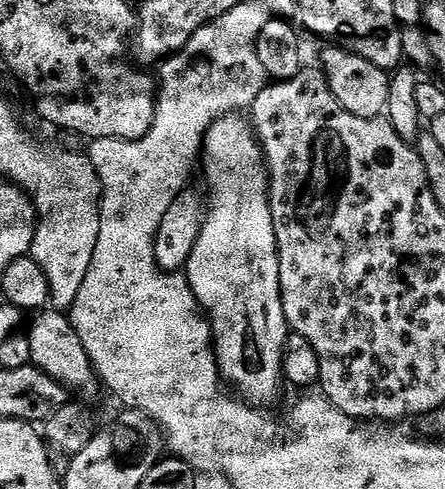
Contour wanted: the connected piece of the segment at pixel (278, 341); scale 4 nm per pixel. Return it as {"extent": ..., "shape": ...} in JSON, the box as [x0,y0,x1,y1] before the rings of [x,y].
{"extent":[184,115,292,403],"shape":[[[227,115],[224,117],[218,118],[218,120],[214,121],[212,123],[212,127],[209,129],[209,131],[206,132],[206,139],[202,142],[202,148],[200,152],[200,169],[203,169],[204,172],[206,172],[206,185],[208,188],[211,189],[210,193],[210,205],[208,201],[208,208],[205,210],[204,216],[202,218],[202,230],[198,233],[198,238],[196,239],[196,247],[192,247],[192,253],[188,260],[185,263],[184,266],[184,276],[186,278],[186,281],[188,284],[192,287],[192,291],[196,295],[196,299],[198,300],[198,308],[203,310],[205,313],[205,316],[208,318],[210,323],[210,332],[212,334],[212,340],[214,343],[214,355],[218,358],[218,371],[219,374],[225,382],[227,386],[235,385],[237,392],[241,394],[245,400],[251,402],[251,403],[270,403],[266,401],[270,401],[274,397],[274,392],[278,389],[278,381],[281,382],[283,380],[282,375],[282,354],[286,348],[286,343],[288,338],[291,336],[292,330],[290,327],[290,324],[286,322],[286,316],[284,315],[284,307],[282,306],[282,299],[281,295],[282,292],[280,291],[280,259],[278,258],[278,244],[276,243],[276,231],[274,230],[274,220],[272,219],[272,211],[270,210],[270,178],[266,171],[266,159],[262,155],[262,146],[258,143],[258,138],[252,128],[251,122],[249,120],[243,119],[241,121],[241,116],[238,115]]]}

